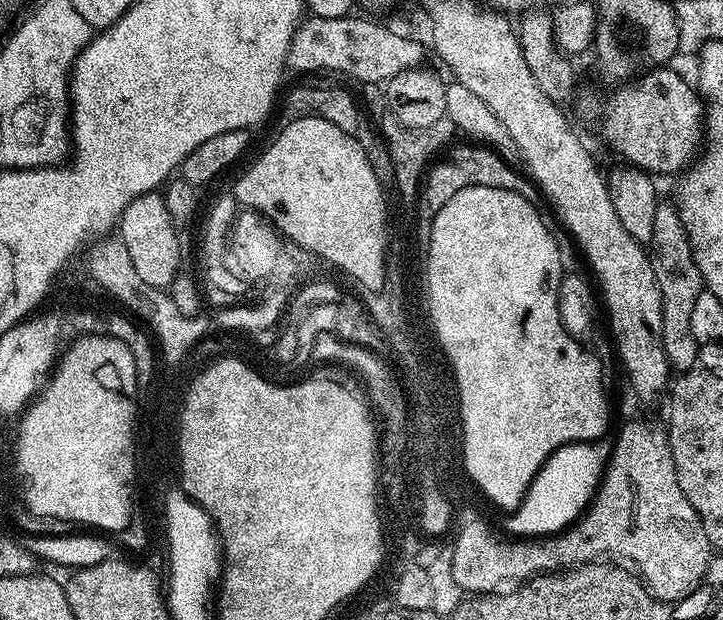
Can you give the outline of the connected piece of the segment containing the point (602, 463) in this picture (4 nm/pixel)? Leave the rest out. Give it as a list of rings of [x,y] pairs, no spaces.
[[[608,438],[599,440],[580,441],[570,443],[552,452],[547,462],[540,467],[538,474],[532,479],[531,485],[524,495],[521,505],[516,513],[507,515],[504,522],[505,531],[516,538],[539,538],[541,536],[555,535],[565,531],[570,525],[580,518],[591,504],[595,492],[608,465],[612,454],[613,441]]]

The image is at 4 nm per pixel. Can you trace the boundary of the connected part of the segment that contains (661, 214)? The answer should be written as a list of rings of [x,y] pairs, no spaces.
[[[657,203],[650,255],[662,298],[662,350],[666,350],[669,369],[677,373],[691,372],[697,367],[699,360],[696,359],[702,352],[702,346],[690,330],[690,313],[698,294],[705,291],[705,286],[702,274],[698,270],[698,262],[694,262],[694,250],[690,246],[688,231],[682,224],[680,211],[676,209],[675,203]]]

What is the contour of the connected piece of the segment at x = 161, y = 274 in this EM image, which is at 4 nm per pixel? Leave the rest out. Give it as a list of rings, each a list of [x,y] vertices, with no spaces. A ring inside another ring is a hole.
[[[159,191],[147,192],[134,198],[134,202],[130,202],[120,215],[118,238],[126,246],[126,254],[130,254],[134,270],[138,270],[138,278],[142,278],[146,286],[167,289],[181,271],[180,236],[176,232],[179,232],[178,225],[170,218],[164,197]]]

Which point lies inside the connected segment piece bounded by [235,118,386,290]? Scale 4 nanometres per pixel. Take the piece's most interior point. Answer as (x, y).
(315, 180)

